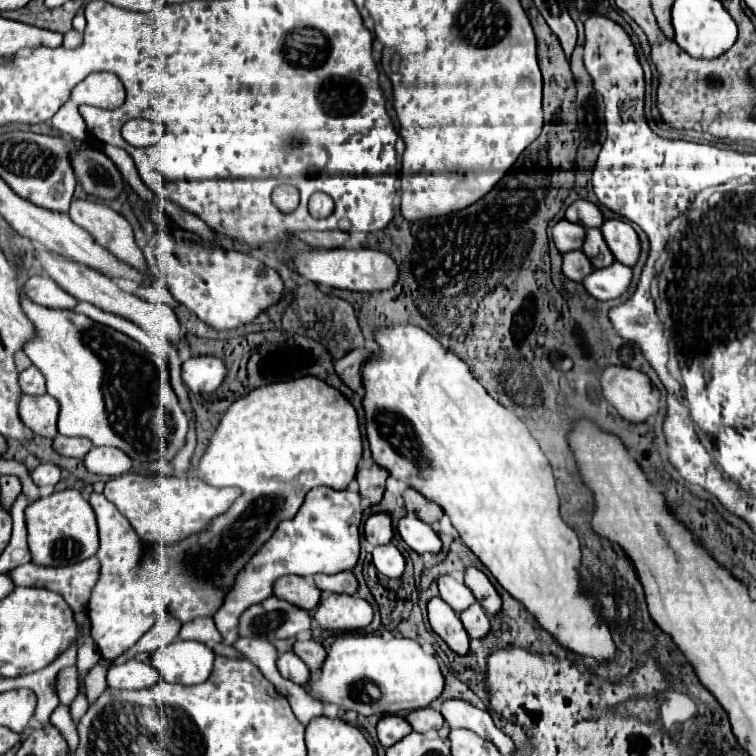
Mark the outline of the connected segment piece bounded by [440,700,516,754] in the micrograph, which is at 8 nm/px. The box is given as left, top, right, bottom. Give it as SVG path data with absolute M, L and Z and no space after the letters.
M446 700L442 704L440 712L450 728L472 730L480 738L492 742L500 754L514 754L516 752L512 738L494 726L494 722L486 710L480 710L464 700Z

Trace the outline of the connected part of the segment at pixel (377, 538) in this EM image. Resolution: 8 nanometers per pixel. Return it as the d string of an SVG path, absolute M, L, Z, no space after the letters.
M372 514L366 524L364 524L364 536L372 546L388 544L394 536L394 526L392 526L392 516L390 514Z

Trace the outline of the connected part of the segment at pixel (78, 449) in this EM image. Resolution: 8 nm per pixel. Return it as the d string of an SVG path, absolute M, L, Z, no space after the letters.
M56 436L52 440L52 448L68 458L84 458L86 452L92 448L92 442L88 438L68 438L68 436Z

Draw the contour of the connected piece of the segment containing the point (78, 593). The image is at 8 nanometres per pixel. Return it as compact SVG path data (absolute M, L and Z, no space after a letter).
M92 556L78 564L60 566L60 568L38 566L34 562L28 562L26 566L18 566L6 574L12 578L14 586L52 590L60 594L74 612L80 612L88 604L90 590L98 578L98 570L100 570L98 558Z

